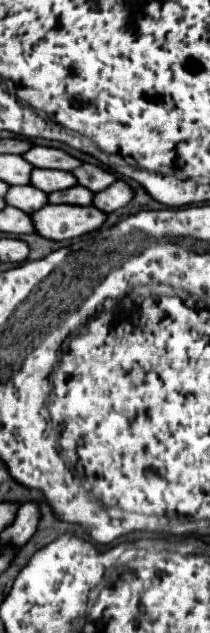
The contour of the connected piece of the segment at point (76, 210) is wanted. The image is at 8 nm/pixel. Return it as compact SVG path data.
M47 204L31 214L35 232L47 240L71 240L93 230L99 230L105 222L105 214L93 206L69 206Z

